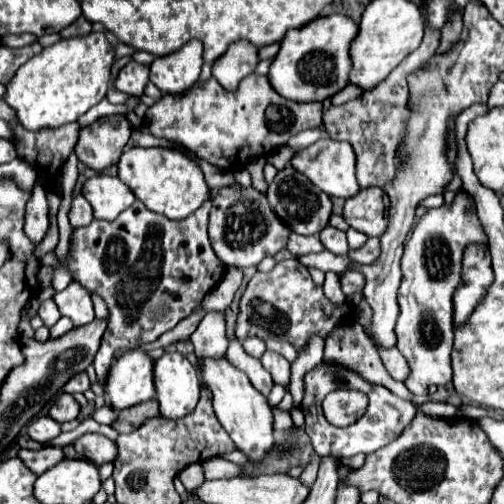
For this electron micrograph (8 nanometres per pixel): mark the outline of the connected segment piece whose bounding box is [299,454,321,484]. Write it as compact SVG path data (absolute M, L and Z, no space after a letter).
M315 454L315 458L305 466L305 470L303 470L303 474L299 478L303 478L307 484L313 484L315 478L317 478L317 472L319 472L319 464L321 464L321 456Z

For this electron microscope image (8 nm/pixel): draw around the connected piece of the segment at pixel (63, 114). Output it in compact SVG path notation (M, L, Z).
M105 30L91 32L87 36L61 38L57 44L43 48L41 54L33 56L27 64L23 64L17 70L13 80L7 84L5 102L17 112L19 122L29 130L55 128L55 126L63 126L67 122L75 122L81 114L85 114L91 106L99 104L105 98L105 94L109 90L109 82L111 82L113 62L115 62L115 44L113 44L113 40L107 38Z

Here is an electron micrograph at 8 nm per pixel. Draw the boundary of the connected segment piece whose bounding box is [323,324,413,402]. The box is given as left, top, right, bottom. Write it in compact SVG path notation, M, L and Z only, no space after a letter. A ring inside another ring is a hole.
M347 324L347 326L341 326L337 330L333 330L333 334L327 338L327 344L325 344L325 356L323 356L323 364L335 364L335 366L341 366L345 370L353 370L357 372L359 376L363 376L367 382L371 384L381 384L385 386L389 392L397 394L399 398L403 400L409 400L413 398L413 394L403 386L403 384L397 384L395 380L391 380L391 376L387 374L381 358L377 356L377 350L373 348L373 342L367 338L365 330L361 324Z

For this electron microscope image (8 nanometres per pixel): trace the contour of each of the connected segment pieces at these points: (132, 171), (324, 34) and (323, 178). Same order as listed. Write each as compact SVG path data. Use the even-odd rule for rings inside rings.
M127 146L117 168L121 182L125 182L139 200L151 212L157 212L169 220L185 220L197 208L201 208L203 202L211 200L211 190L203 178L199 164L179 150Z
M329 14L309 22L303 28L289 30L281 40L281 48L267 74L273 90L295 102L313 102L333 96L347 84L351 68L349 44L355 36L357 24L343 14Z
M323 136L315 144L295 152L295 156L291 158L289 164L297 172L305 174L327 196L349 198L349 196L359 192L359 184L357 184L357 178L355 178L355 152L353 152L351 144L347 144L347 142L337 142L337 140L331 140L331 138Z

